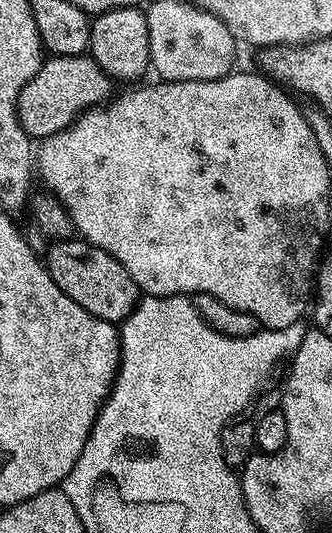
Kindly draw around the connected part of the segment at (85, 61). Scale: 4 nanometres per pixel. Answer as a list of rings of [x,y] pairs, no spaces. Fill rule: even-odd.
[[[55,54],[47,57],[42,66],[24,84],[18,97],[18,119],[24,132],[31,139],[41,140],[56,132],[66,130],[84,111],[111,101],[112,79],[86,54],[64,56]]]

